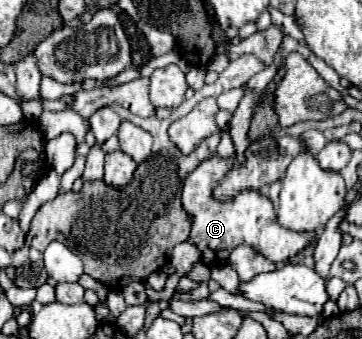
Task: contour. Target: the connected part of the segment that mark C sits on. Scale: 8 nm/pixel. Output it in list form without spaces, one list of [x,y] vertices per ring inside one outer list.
[[[214,155],[212,159],[202,161],[186,177],[184,187],[182,187],[182,207],[186,213],[190,213],[194,217],[192,233],[190,233],[188,241],[198,245],[198,249],[202,251],[204,263],[210,263],[210,267],[226,265],[232,249],[236,249],[238,245],[250,245],[254,249],[260,249],[260,253],[264,253],[264,257],[268,257],[270,261],[284,263],[290,257],[298,255],[302,249],[306,249],[314,239],[318,239],[314,231],[296,233],[296,231],[284,229],[276,221],[274,203],[256,191],[240,193],[232,201],[226,201],[226,203],[212,199],[212,189],[218,185],[220,177],[224,177],[224,173],[228,173],[232,163],[234,163],[234,159],[220,159]]]

